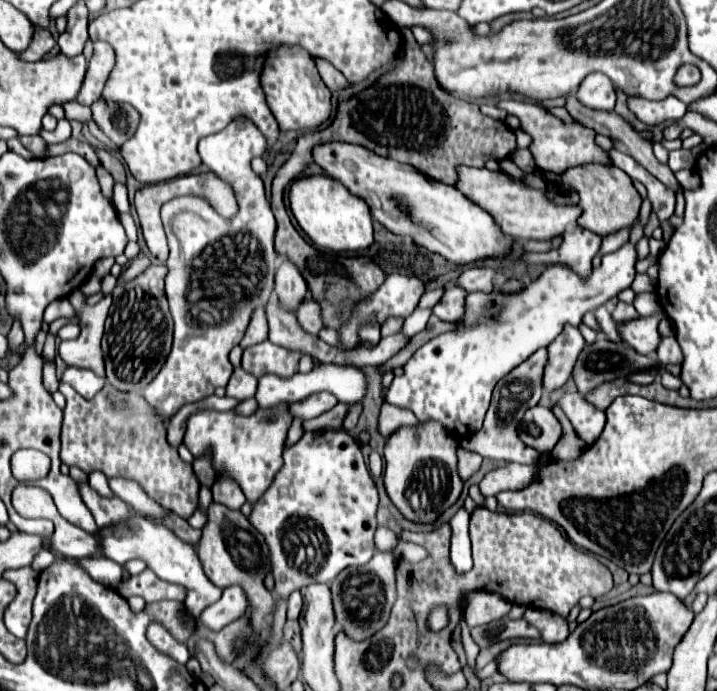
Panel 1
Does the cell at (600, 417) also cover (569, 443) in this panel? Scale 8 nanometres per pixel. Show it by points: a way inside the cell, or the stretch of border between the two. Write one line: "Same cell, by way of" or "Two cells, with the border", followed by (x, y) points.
Two cells, with the border (557, 403), (562, 407), (570, 422), (572, 422), (577, 435), (589, 445)

